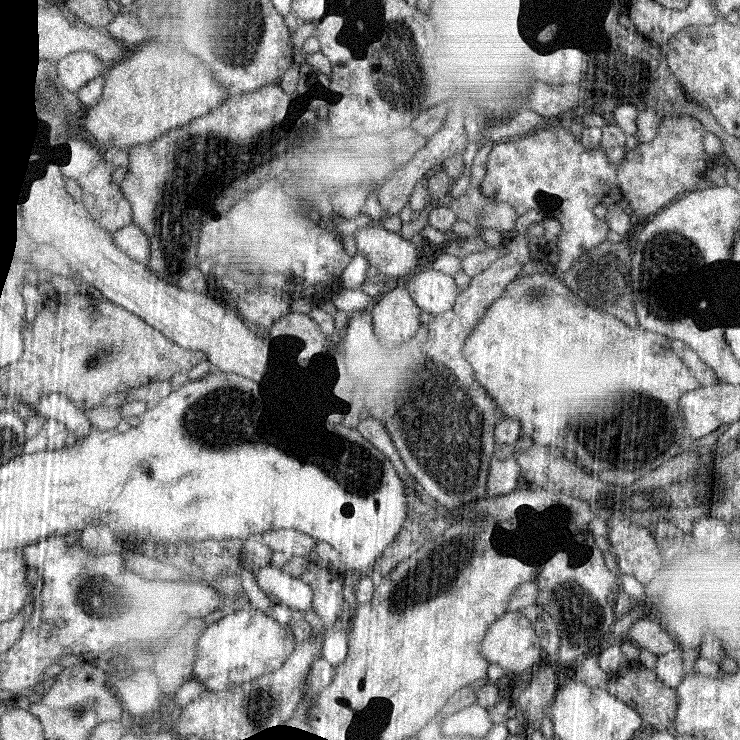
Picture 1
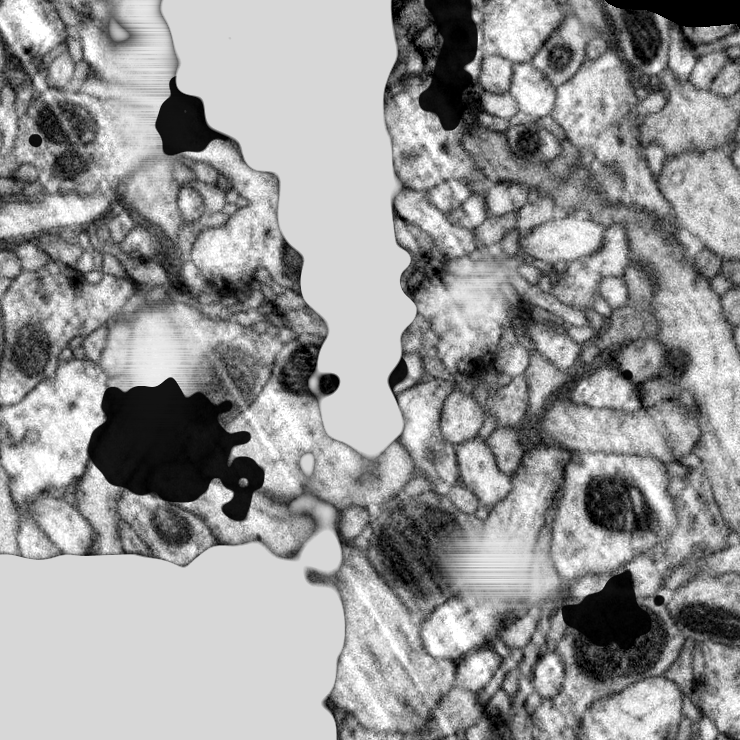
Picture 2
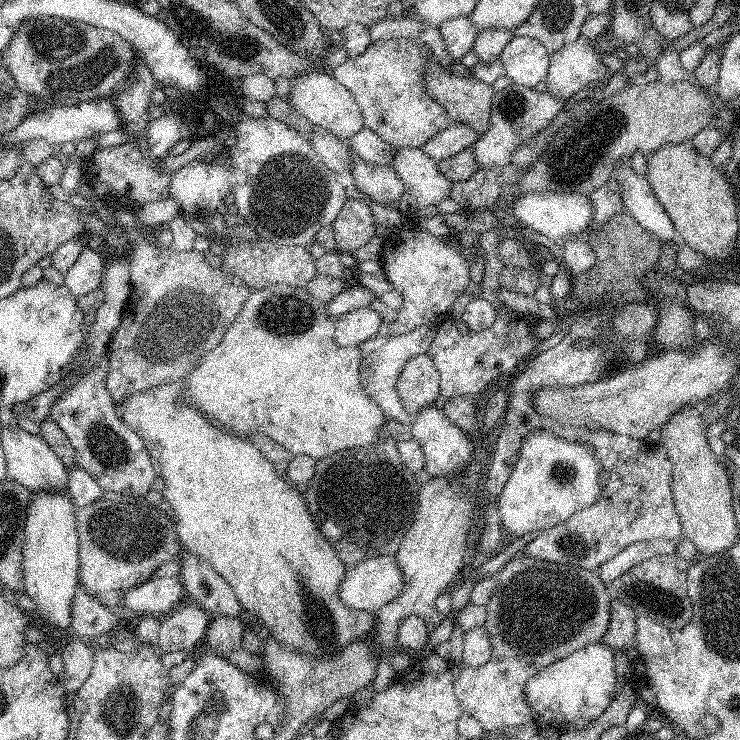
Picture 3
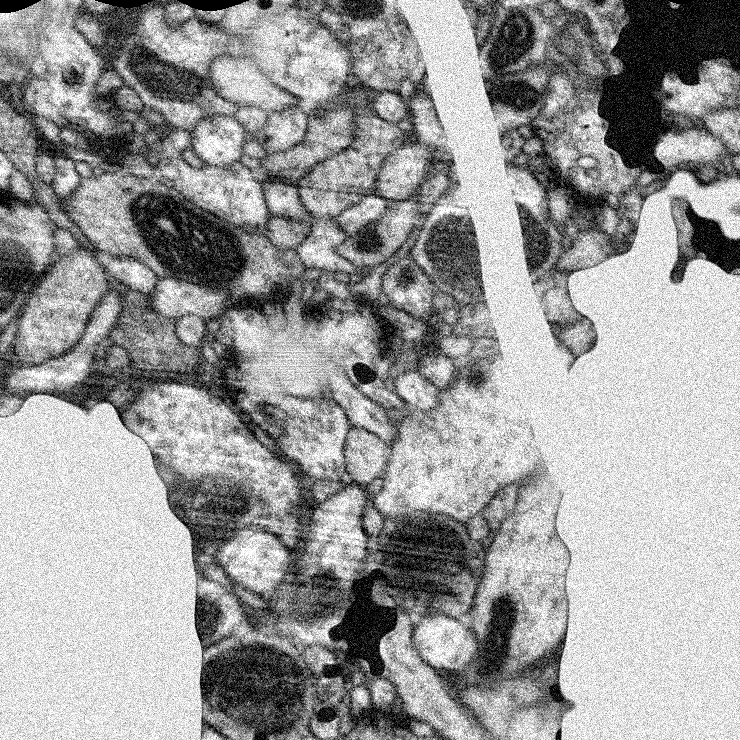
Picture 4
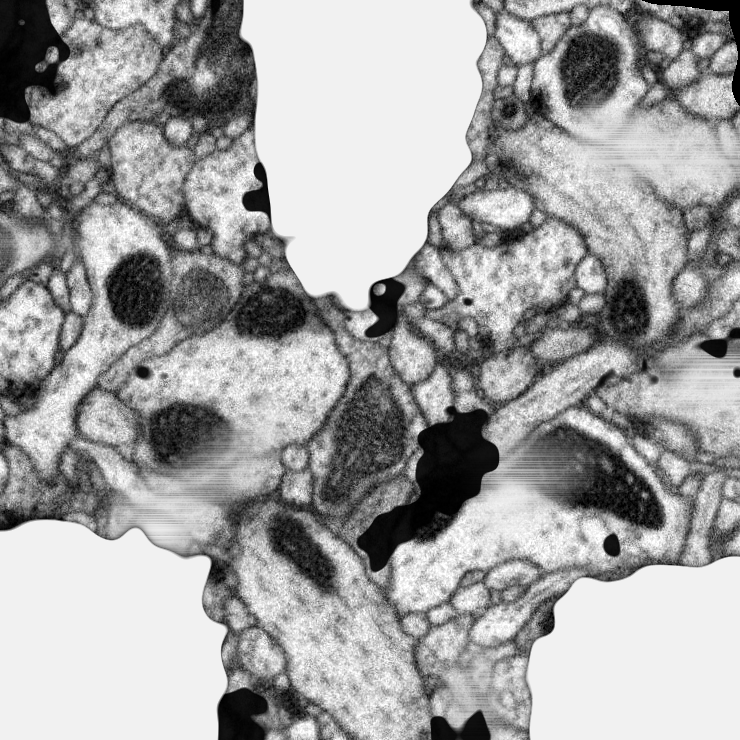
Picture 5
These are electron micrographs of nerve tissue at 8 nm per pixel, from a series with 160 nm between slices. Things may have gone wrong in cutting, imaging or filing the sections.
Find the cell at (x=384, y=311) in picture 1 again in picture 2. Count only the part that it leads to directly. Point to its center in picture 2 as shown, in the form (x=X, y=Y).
(x=464, y=416)

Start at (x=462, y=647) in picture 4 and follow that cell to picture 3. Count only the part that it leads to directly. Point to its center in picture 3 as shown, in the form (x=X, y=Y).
(x=373, y=584)

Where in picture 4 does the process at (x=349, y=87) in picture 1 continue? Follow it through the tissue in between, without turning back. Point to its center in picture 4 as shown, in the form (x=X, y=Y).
(x=340, y=183)

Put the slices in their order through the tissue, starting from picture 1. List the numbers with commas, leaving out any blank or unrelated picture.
1, 5, 2, 3, 4

